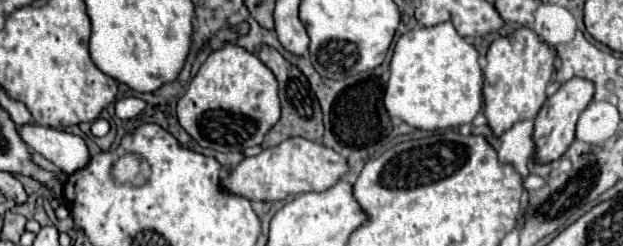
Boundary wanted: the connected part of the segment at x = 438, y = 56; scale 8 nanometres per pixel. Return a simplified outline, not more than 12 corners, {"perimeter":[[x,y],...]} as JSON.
{"perimeter":[[449,21],[407,31],[383,103],[423,131],[483,109],[477,49]]}

